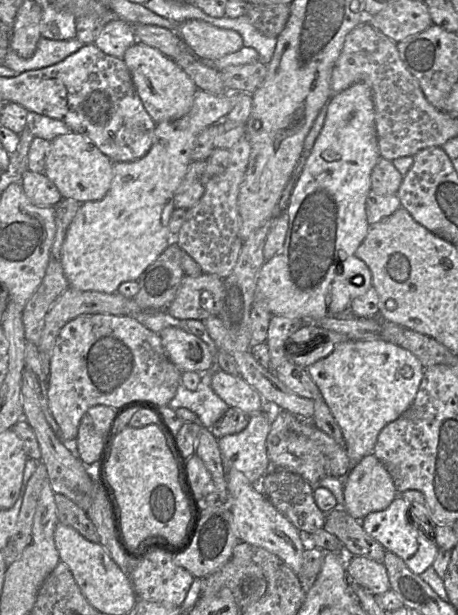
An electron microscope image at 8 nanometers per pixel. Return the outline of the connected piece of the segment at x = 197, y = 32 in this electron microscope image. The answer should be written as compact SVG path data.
M197 19L178 24L177 34L191 52L203 61L221 58L243 47L243 39L237 31Z

